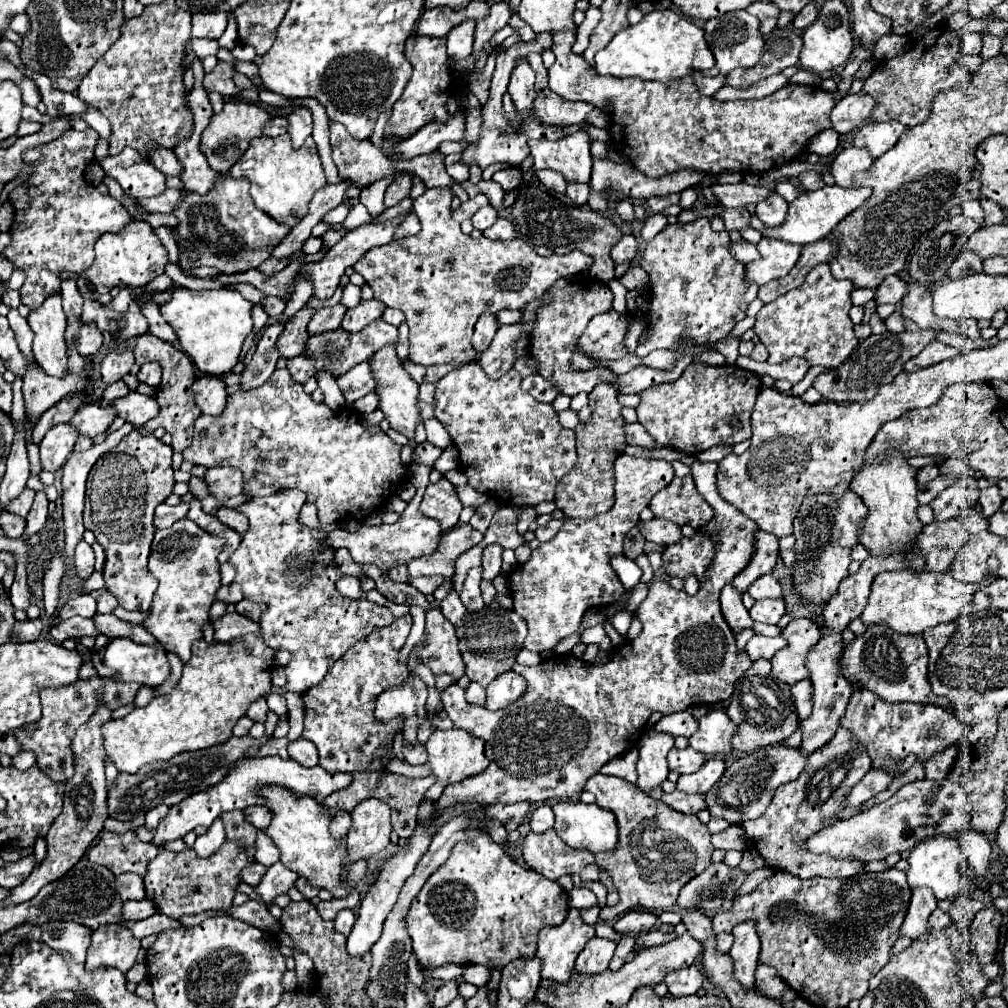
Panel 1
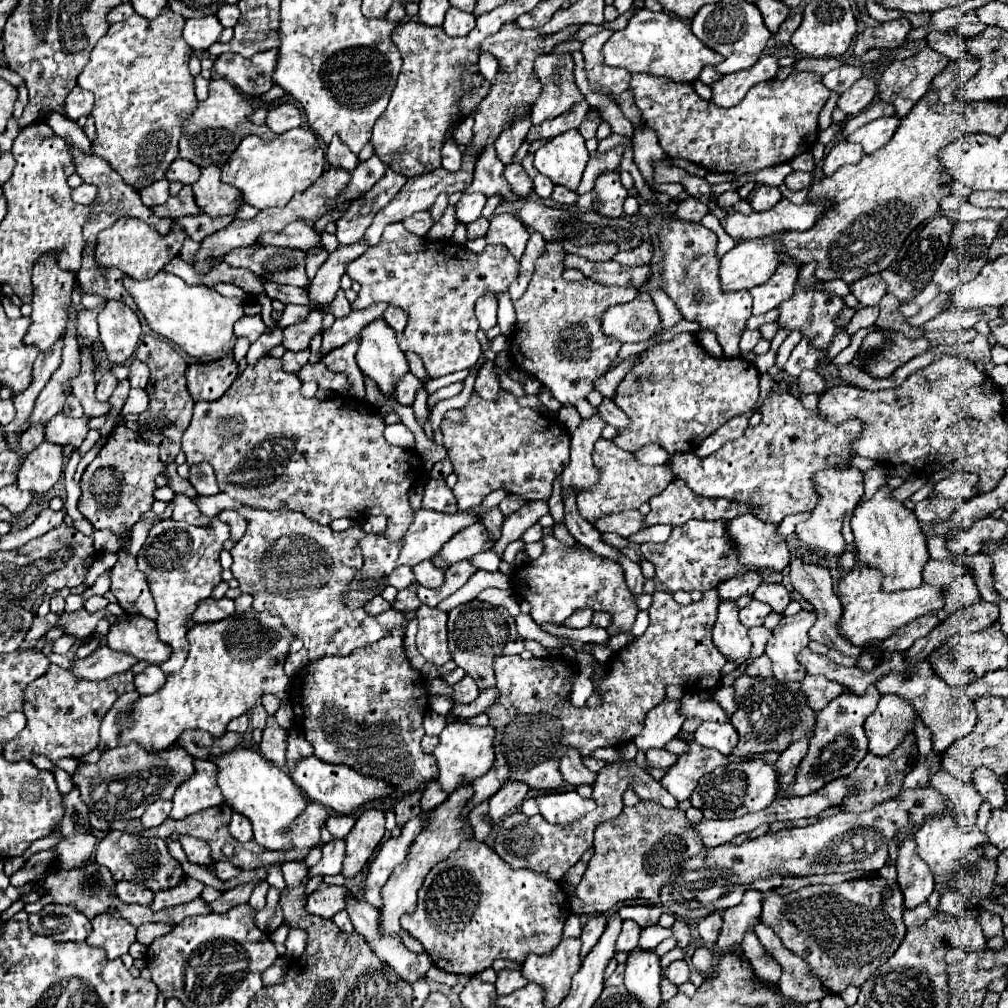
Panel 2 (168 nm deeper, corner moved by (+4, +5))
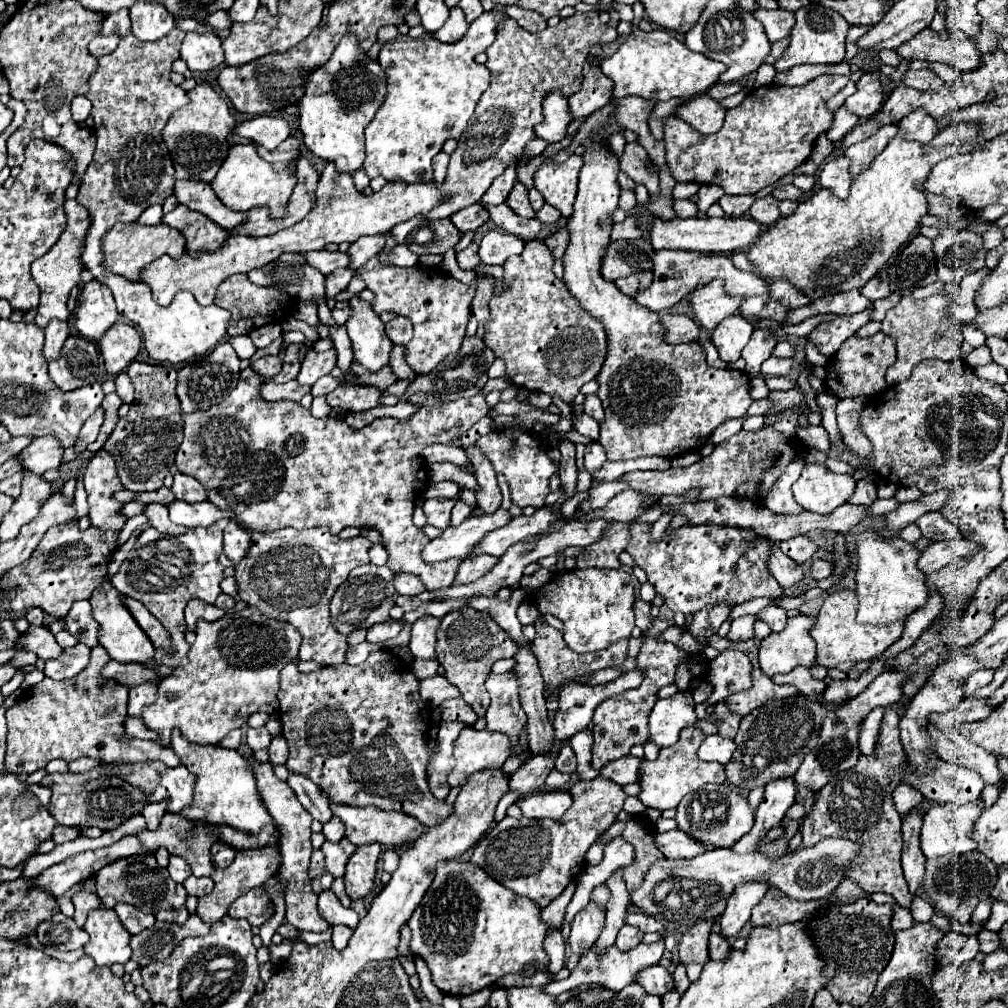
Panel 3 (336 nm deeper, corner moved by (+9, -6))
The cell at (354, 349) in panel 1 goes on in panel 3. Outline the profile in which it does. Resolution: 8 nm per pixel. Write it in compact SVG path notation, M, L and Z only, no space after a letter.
M331 374L321 376L321 378L319 378L319 380L313 384L311 394L313 394L313 396L325 396L325 394L333 392L333 390L335 390L339 384L341 384L341 382L339 382L335 376L331 376Z

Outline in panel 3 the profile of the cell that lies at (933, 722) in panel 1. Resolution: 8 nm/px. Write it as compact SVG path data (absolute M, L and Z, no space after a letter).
M875 708L869 712L869 716L863 720L861 724L861 732L859 732L859 750L863 754L873 754L877 748L877 736L879 736L879 728L881 728L881 720L885 716L885 708Z

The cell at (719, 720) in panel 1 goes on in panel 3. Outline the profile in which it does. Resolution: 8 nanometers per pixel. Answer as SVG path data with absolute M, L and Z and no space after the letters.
M711 734L703 740L697 750L697 756L705 762L719 762L727 764L735 752L735 742L731 738L723 738L719 734Z

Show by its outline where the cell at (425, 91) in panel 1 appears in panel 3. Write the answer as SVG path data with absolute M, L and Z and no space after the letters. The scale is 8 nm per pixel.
M491 10L471 22L459 44L443 44L431 36L419 40L391 40L379 52L379 64L387 72L387 96L373 122L365 128L365 172L369 178L383 176L389 182L433 182L431 160L441 152L445 140L461 136L475 104L489 88L491 72L475 62L479 52L493 44L497 24L509 16Z

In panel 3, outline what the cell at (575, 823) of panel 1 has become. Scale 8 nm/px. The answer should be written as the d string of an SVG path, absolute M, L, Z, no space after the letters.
M533 792L533 796L523 796L517 806L527 818L551 818L561 820L571 808L573 798L569 792Z

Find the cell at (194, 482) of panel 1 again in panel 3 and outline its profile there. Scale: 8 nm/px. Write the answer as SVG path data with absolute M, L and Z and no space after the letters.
M163 486L163 488L155 490L155 492L145 492L145 494L139 494L135 500L137 500L137 502L145 502L145 504L171 504L171 502L175 502L175 496L173 496L173 492L171 492L169 488L165 488L165 486Z

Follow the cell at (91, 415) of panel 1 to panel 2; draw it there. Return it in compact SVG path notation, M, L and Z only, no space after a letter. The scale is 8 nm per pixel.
M58 413L46 423L44 439L50 441L52 445L60 445L60 447L72 445L74 449L78 449L86 433L88 433L88 417L74 419L74 417L66 417Z

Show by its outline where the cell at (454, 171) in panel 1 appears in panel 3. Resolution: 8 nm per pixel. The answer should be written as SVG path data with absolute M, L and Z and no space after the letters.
M439 152L435 158L433 158L433 170L435 170L435 182L441 184L447 176L447 164L449 164L449 154L445 152Z

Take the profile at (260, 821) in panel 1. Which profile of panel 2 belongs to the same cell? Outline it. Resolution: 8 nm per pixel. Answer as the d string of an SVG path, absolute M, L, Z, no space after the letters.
M234 813L232 815L232 821L230 821L230 835L236 837L236 841L250 841L252 839L252 825L250 821L240 815L240 813Z

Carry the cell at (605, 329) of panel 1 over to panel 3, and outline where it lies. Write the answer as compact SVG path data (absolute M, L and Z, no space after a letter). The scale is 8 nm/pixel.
M661 312L659 322L665 330L665 342L689 342L689 340L699 340L701 336L697 324L689 316Z

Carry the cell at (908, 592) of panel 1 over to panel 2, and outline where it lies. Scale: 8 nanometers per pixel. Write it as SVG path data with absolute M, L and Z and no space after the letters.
M866 565L854 567L838 583L836 593L842 603L842 621L838 627L842 629L842 637L846 637L846 641L850 641L856 647L866 647L876 641L884 641L896 629L908 625L910 621L926 613L934 613L944 605L942 591L926 583L916 589L896 591L896 593L884 593L880 585L882 585L882 573L878 573L876 569L868 569Z

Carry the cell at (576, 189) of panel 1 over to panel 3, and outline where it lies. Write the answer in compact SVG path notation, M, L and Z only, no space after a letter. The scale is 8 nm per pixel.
M545 204L539 212L537 212L537 218L541 220L541 222L547 222L547 224L553 224L553 222L557 222L559 218L561 218L561 212L557 210L557 208L553 208L551 204Z

